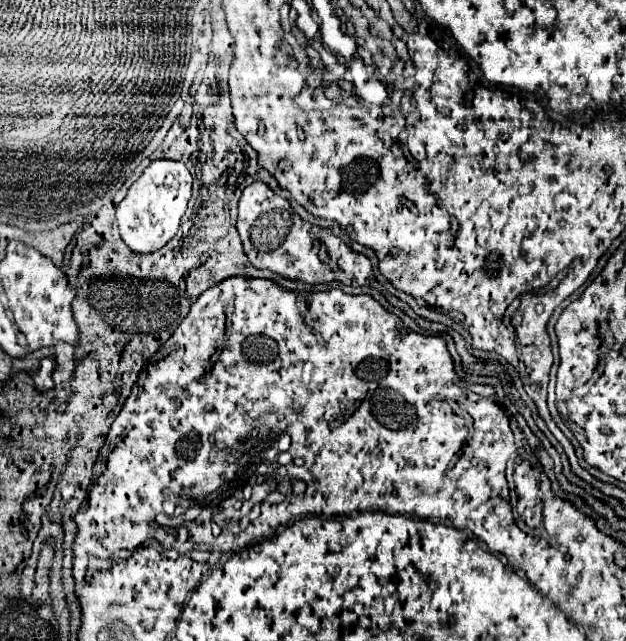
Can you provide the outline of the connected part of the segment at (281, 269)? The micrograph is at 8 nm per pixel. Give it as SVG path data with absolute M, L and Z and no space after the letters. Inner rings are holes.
M256 181L242 191L236 227L244 245L244 253L256 269L270 269L284 279L310 285L340 281L346 285L372 285L376 289L384 289L374 279L368 257L354 253L330 231L304 223L294 211L288 211L288 207L288 199L276 195L262 181Z

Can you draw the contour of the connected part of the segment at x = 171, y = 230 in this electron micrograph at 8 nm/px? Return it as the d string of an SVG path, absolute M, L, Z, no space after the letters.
M158 159L152 161L144 173L132 183L126 197L116 209L120 235L134 253L152 253L164 247L178 231L186 205L190 201L192 175L184 163Z

